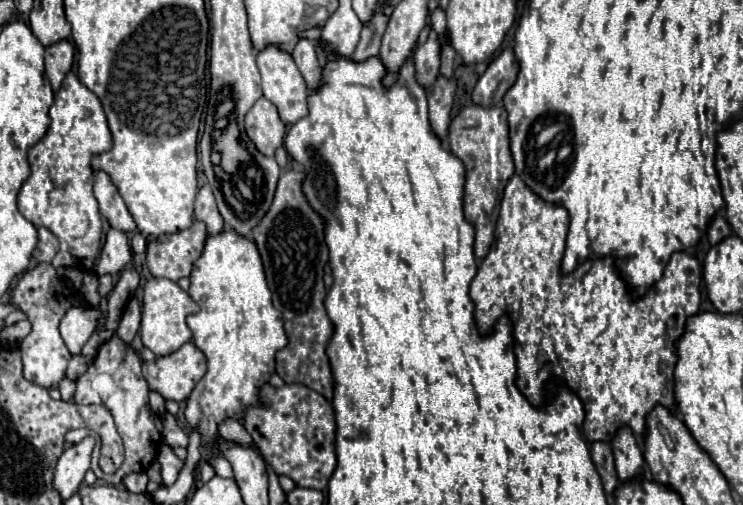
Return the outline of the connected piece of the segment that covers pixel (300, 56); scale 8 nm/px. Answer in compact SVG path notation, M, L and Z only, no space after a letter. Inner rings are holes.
M308 38L300 40L296 44L294 52L292 52L292 58L294 58L300 74L304 76L310 92L316 92L316 88L320 88L320 72L322 72L322 66L316 60L314 44Z

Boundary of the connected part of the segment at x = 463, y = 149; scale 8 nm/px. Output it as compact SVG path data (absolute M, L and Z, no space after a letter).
M466 106L452 120L448 130L448 146L450 152L462 160L466 168L466 184L464 184L464 218L476 230L474 254L476 258L484 258L494 242L494 226L490 224L490 214L500 200L500 190L506 188L510 176L514 174L514 164L510 156L508 142L508 122L506 110L500 106L482 108L482 106Z

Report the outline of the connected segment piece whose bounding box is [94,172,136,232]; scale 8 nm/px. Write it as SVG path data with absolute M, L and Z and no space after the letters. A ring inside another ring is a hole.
M104 172L96 174L94 196L100 204L100 214L110 222L112 228L122 230L122 232L134 232L136 230L136 222L134 222L132 214L128 212L116 186L110 182L110 178Z

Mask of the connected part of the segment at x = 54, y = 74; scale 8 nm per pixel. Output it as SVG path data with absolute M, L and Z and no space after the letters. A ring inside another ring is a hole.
M60 40L46 48L46 76L56 92L64 80L64 76L72 70L74 64L74 46L68 40Z

